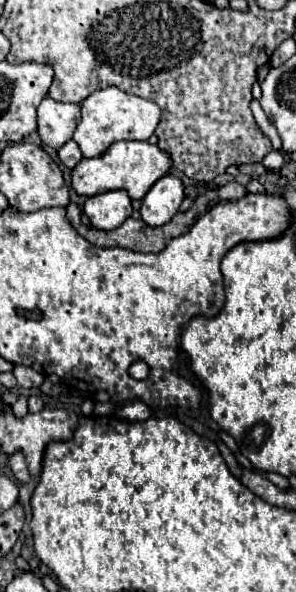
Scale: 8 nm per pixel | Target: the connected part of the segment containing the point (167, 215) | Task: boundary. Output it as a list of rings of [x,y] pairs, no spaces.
[[[175,174],[159,178],[143,198],[141,206],[143,222],[149,226],[167,224],[177,214],[183,198],[185,198],[183,182]]]

